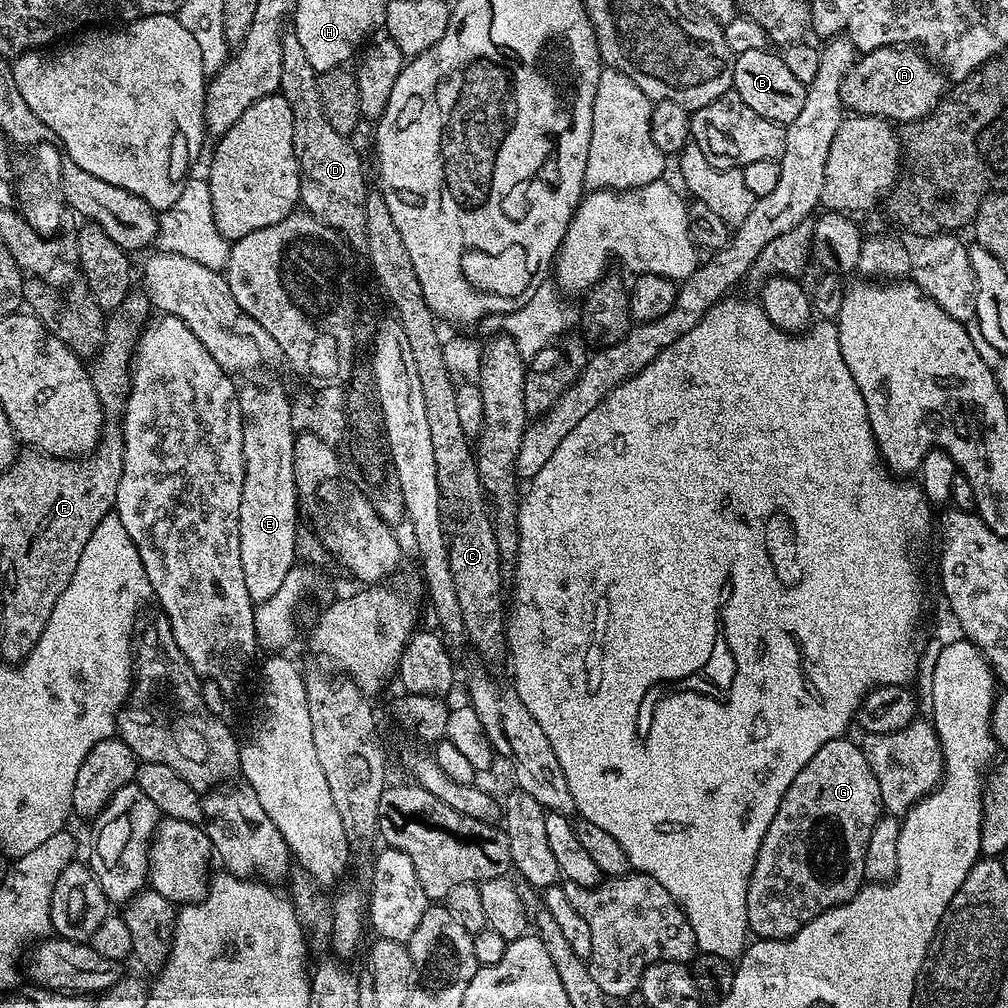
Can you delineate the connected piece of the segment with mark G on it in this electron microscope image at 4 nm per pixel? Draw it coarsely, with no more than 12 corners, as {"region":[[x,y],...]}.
{"region":[[863,747],[790,782],[746,894],[789,940],[865,883],[882,805]]}

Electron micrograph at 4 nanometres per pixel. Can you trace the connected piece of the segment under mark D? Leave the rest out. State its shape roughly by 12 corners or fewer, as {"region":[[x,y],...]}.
{"region":[[295,31],[279,95],[294,114],[300,204],[345,241],[366,230],[360,156],[322,110]]}

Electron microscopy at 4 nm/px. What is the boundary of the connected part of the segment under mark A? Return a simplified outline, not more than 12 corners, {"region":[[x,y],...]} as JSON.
{"region":[[916,46],[865,52],[840,97],[857,116],[911,122],[946,95]]}

